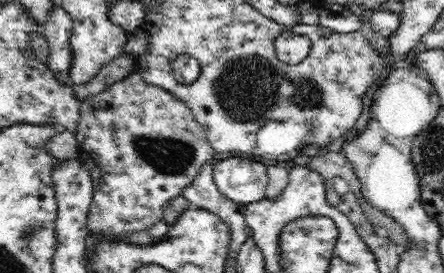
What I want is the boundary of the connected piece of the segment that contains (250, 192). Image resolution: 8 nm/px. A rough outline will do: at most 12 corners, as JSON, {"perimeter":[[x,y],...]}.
{"perimeter":[[214,162],[217,190],[240,205],[266,197],[267,163]]}

